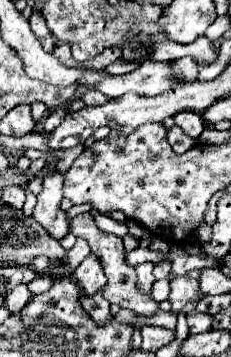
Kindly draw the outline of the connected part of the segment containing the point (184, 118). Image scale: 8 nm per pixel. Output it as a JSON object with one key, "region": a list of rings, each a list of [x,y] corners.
{"region":[[[181,112],[175,116],[175,126],[179,126],[187,136],[191,138],[199,138],[201,136],[201,126],[203,126],[203,120],[199,114],[195,112]]]}

